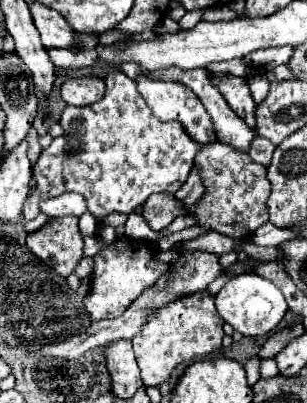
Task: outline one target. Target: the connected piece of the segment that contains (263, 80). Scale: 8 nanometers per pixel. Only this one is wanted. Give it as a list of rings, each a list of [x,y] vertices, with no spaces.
[[[254,71],[252,75],[248,75],[248,85],[250,85],[250,91],[252,91],[252,97],[258,103],[264,103],[266,95],[268,95],[268,89],[270,89],[270,83],[268,83],[268,77],[266,73],[258,73]]]

